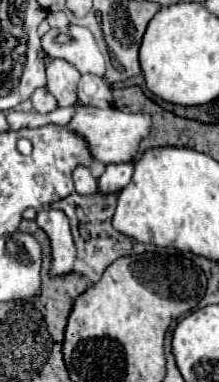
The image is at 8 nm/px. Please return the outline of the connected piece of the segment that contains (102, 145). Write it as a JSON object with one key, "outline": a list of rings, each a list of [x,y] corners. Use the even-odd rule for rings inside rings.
{"outline":[[[79,107],[71,123],[67,125],[71,131],[83,135],[91,147],[91,155],[109,165],[109,163],[133,163],[139,155],[139,145],[143,137],[151,131],[151,115],[145,113],[123,113],[115,107],[97,109],[97,107]]]}

